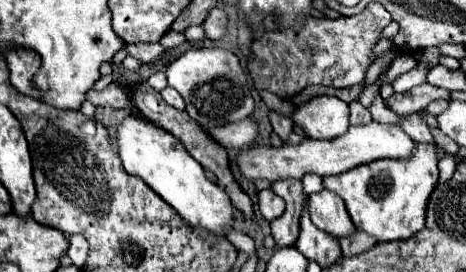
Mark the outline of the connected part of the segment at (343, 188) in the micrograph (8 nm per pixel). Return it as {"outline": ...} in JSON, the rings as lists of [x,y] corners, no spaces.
{"outline":[[[418,143],[418,151],[410,159],[376,159],[374,163],[322,179],[324,189],[344,199],[356,229],[370,233],[378,241],[408,239],[424,229],[428,199],[436,183],[438,155],[432,143]]]}

